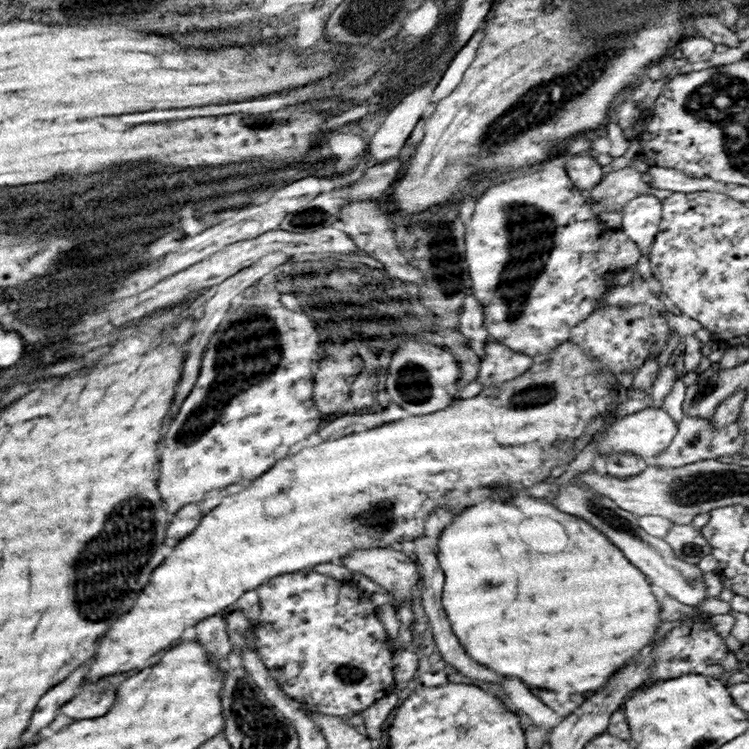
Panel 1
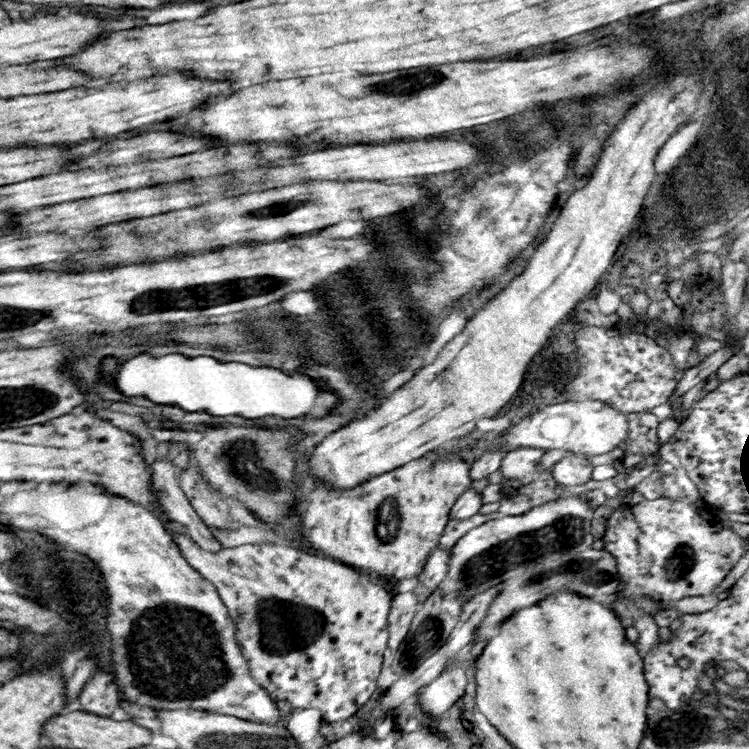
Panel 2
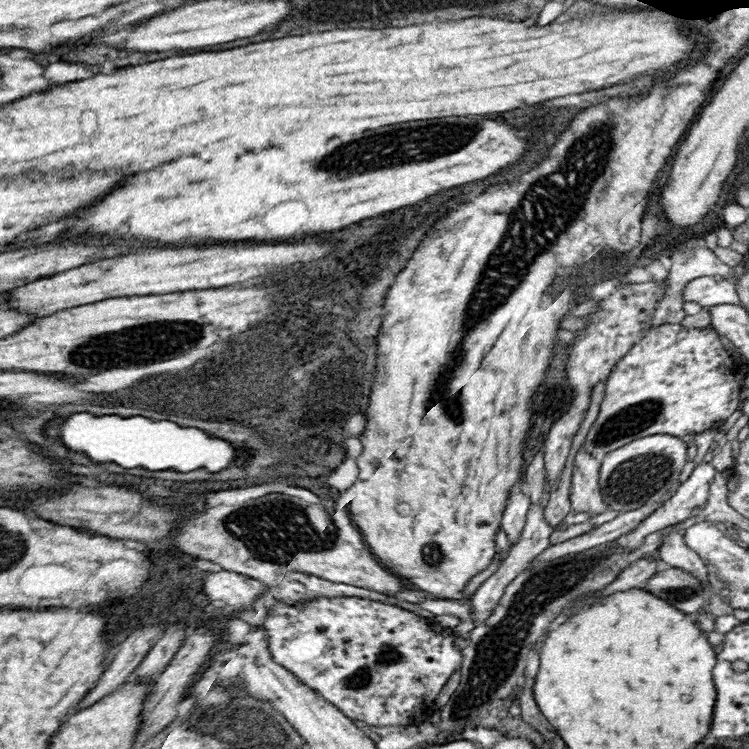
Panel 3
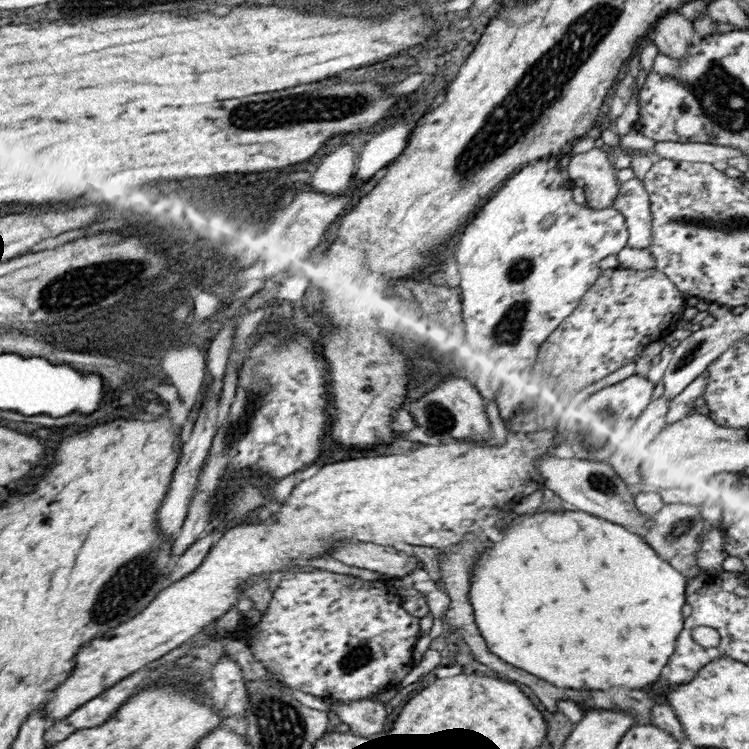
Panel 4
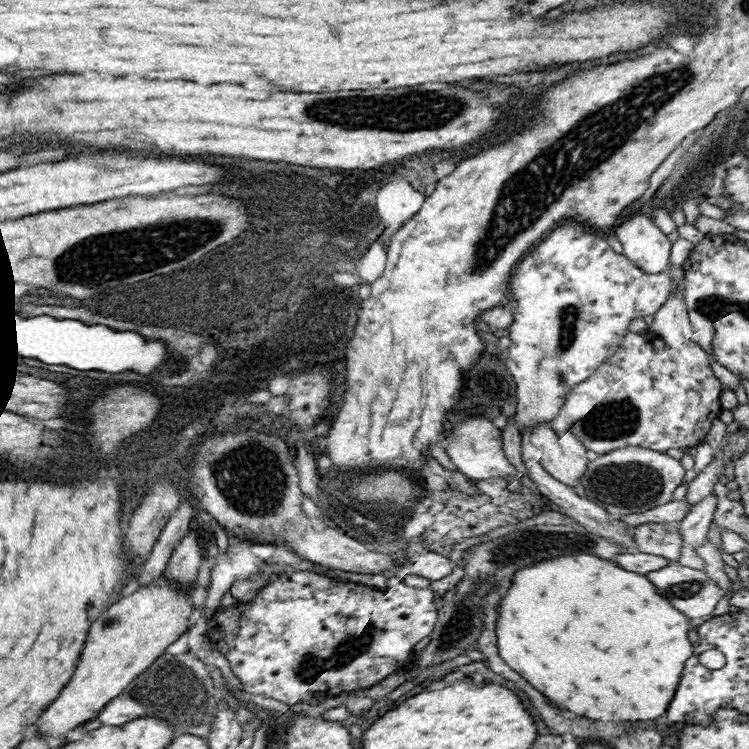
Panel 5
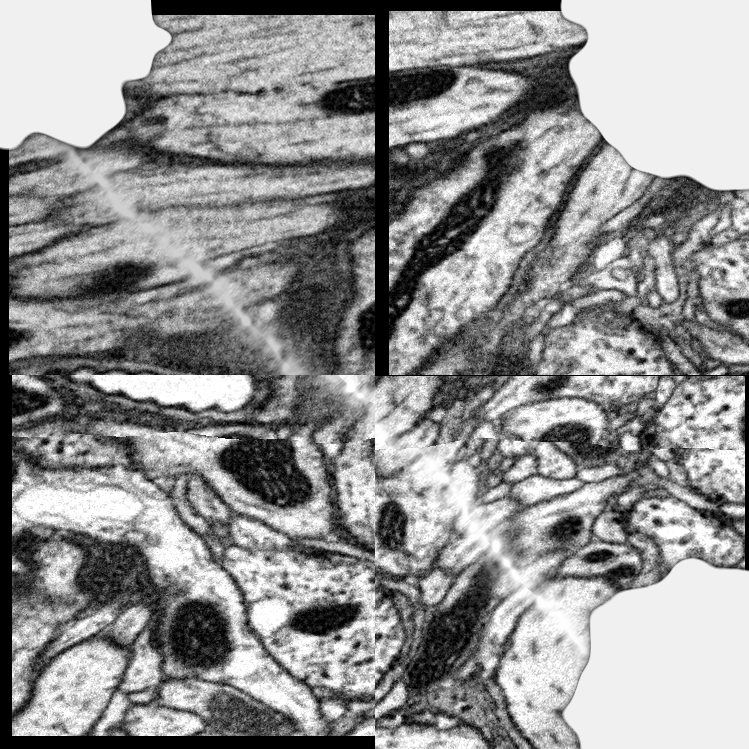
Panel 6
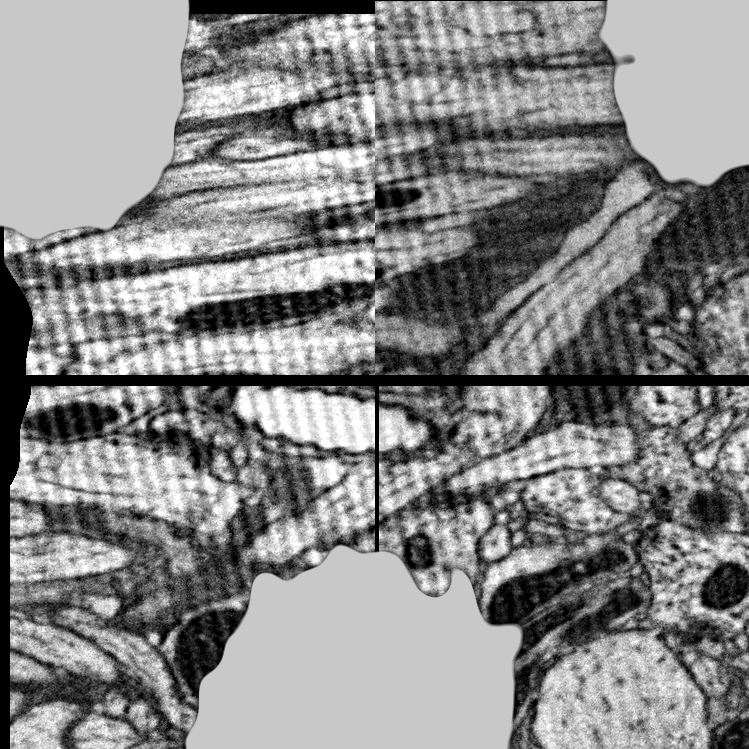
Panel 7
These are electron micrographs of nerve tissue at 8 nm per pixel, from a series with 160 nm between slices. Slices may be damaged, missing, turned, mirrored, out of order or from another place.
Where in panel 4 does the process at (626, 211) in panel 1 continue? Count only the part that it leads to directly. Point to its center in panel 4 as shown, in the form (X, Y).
(636, 210)

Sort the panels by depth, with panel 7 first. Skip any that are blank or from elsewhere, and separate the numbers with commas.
7, 2, 6, 3, 5, 4, 1

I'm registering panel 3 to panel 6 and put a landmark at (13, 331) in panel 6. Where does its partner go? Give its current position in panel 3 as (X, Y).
(60, 391)

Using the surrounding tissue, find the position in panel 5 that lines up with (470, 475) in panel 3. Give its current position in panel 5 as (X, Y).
(432, 434)

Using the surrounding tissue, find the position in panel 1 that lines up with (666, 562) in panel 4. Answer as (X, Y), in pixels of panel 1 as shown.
(650, 585)

